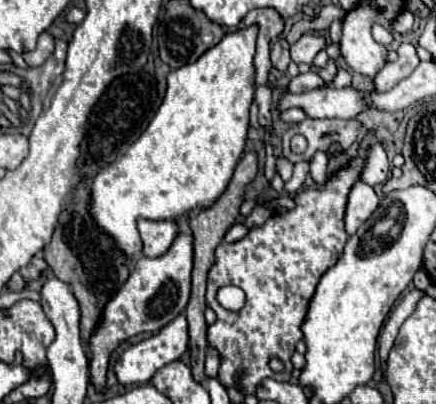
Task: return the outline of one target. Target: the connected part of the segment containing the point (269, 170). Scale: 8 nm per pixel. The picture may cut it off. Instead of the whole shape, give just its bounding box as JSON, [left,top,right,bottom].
[264,144,276,182]

